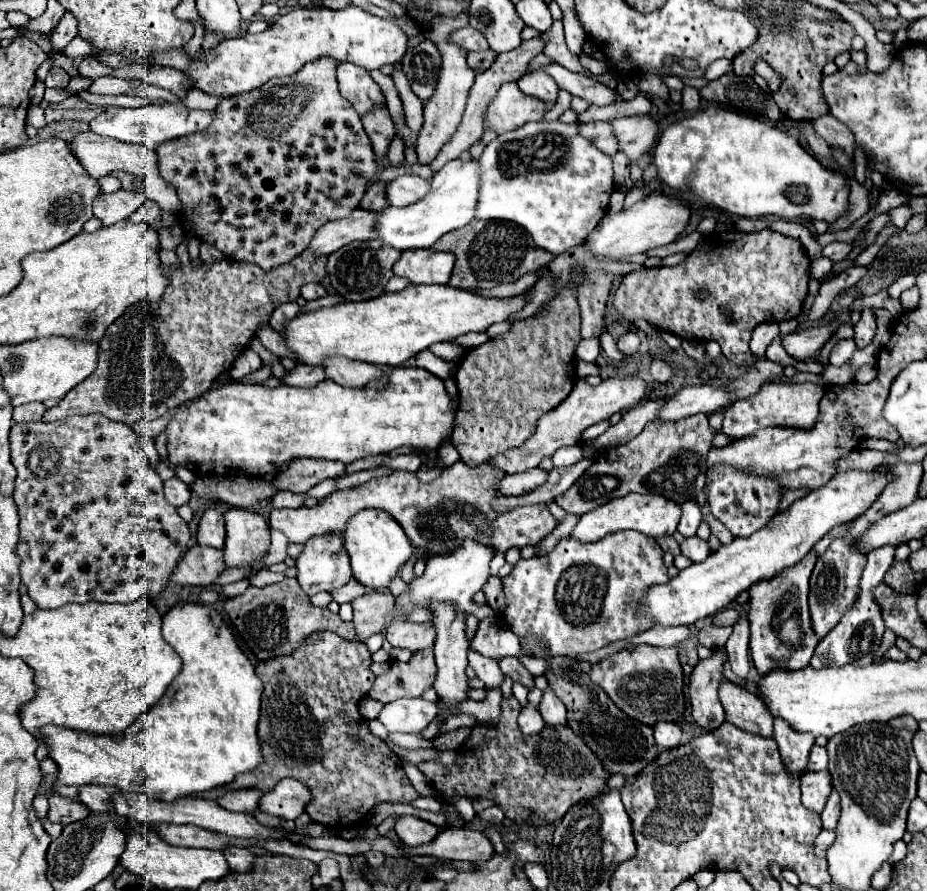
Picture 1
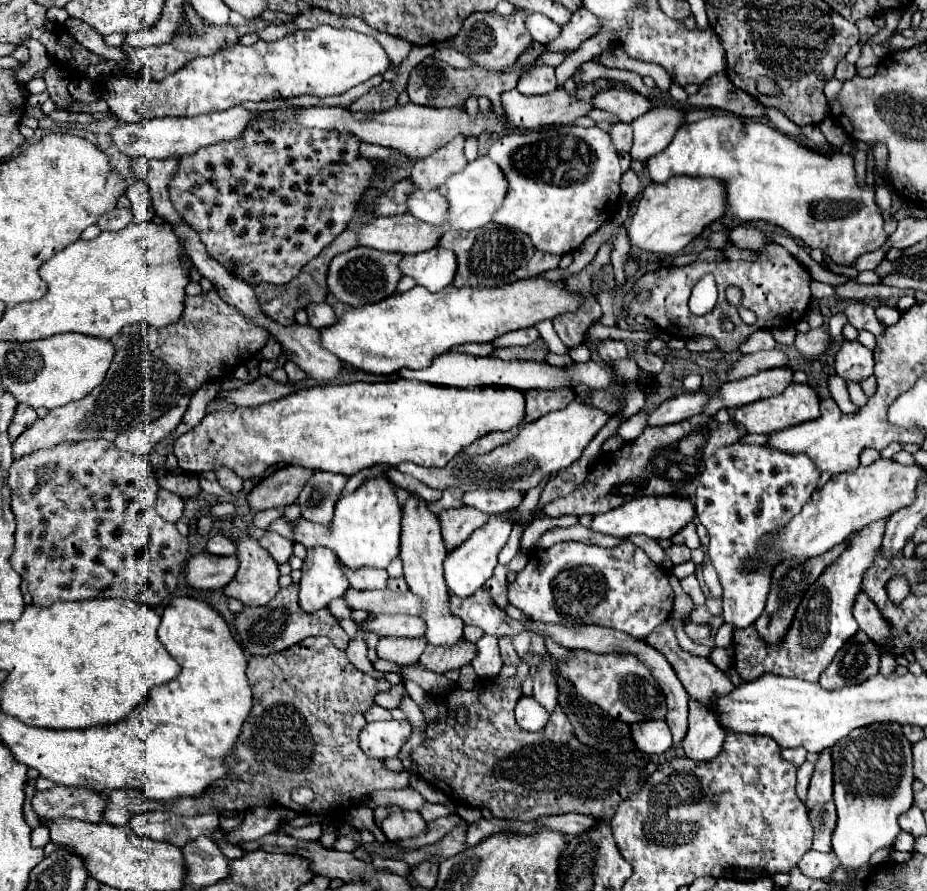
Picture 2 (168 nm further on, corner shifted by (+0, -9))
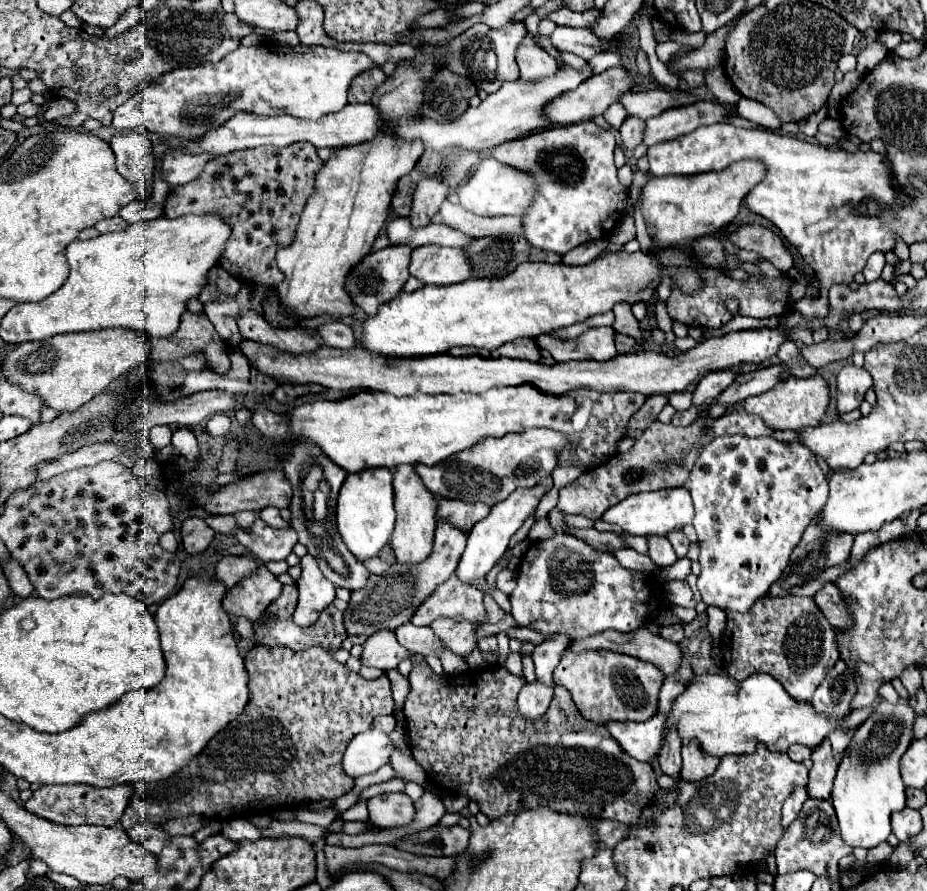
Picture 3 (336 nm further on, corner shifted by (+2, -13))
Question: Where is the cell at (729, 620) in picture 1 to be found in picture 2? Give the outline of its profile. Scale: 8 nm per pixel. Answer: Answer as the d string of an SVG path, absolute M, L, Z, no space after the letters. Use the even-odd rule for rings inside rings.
M686 624L684 630L686 630L688 638L694 640L694 642L700 642L700 640L710 638L710 632L712 632L712 628L708 624Z

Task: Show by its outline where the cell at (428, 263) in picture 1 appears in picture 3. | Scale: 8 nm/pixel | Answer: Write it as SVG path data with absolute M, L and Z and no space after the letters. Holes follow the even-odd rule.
M424 244L412 250L410 274L424 284L456 284L470 278L470 264L462 256L462 248L438 248Z

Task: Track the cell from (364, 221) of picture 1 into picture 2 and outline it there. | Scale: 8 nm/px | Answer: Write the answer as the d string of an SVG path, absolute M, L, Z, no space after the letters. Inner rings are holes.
M412 214L378 216L358 230L358 244L384 252L416 254L436 246L440 236L430 224L416 220Z

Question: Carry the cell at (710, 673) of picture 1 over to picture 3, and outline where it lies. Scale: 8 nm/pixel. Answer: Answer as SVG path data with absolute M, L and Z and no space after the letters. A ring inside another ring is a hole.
M688 744L682 748L682 758L684 758L684 766L682 766L680 778L684 782L698 782L698 780L704 780L706 776L712 776L720 764L720 758L712 758L704 754L694 744Z

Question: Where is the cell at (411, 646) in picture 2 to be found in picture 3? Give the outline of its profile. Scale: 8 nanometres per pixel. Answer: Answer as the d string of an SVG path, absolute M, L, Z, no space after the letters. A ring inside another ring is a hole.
M378 632L362 644L360 662L364 666L372 666L372 668L386 672L386 670L396 668L398 662L406 656L406 652L408 650L400 646L394 632Z

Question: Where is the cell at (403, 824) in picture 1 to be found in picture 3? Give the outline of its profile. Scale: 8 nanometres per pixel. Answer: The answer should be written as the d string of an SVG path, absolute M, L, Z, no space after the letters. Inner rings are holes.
M404 792L380 794L370 798L368 812L370 812L370 822L378 828L406 826L414 820L414 814L416 814L412 800Z

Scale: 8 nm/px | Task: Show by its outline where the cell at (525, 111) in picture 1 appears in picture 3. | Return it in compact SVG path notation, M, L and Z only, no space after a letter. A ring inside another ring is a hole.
M616 66L616 68L608 68L602 74L594 74L590 76L586 82L582 82L574 92L566 92L558 98L554 98L548 106L546 106L546 116L552 120L552 124L558 126L570 126L576 122L584 122L584 120L592 120L594 116L602 116L604 110L614 104L618 100L618 96L622 96L624 92L630 92L634 86L634 76L630 74L630 70L626 66Z

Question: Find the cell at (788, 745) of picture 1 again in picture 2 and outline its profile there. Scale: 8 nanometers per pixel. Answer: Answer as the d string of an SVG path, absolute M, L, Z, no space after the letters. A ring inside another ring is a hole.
M784 748L782 758L796 764L796 766L800 766L806 760L806 748Z

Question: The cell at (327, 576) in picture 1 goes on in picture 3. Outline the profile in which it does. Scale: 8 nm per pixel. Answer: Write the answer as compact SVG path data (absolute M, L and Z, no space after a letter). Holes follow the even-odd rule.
M306 554L300 566L302 566L302 576L296 582L300 598L294 612L294 622L298 626L310 626L318 620L322 610L334 600L336 588L322 576L314 556Z

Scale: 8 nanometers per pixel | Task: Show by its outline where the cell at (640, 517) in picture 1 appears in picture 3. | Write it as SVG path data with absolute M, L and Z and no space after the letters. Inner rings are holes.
M684 486L628 496L626 500L614 504L614 508L608 508L606 516L602 516L604 522L618 524L626 534L634 536L648 536L648 534L666 536L670 530L682 530L686 524L692 522L692 518L694 518L694 504L690 492Z

